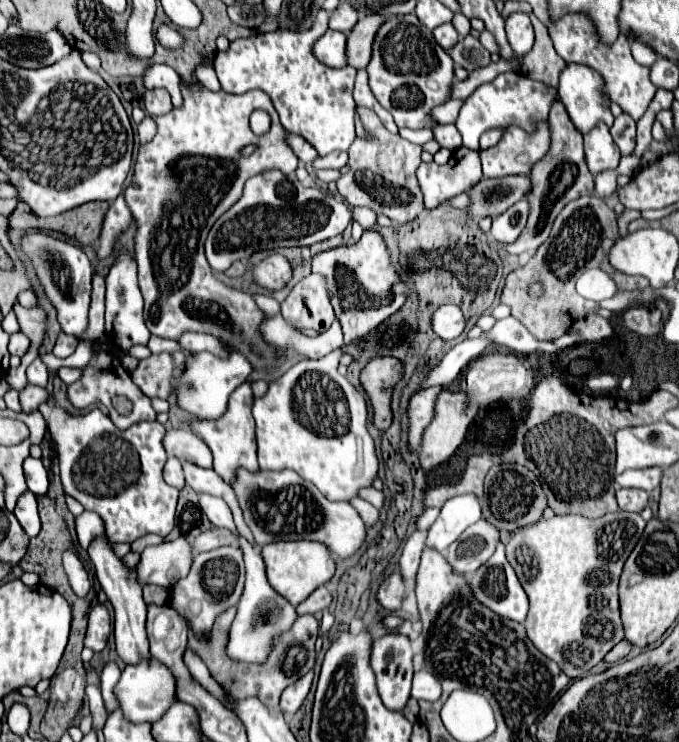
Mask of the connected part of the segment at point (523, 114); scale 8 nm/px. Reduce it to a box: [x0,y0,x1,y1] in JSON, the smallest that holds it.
[456,73,556,151]

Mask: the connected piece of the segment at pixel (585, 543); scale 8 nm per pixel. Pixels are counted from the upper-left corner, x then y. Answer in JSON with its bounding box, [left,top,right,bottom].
[508,511,646,679]

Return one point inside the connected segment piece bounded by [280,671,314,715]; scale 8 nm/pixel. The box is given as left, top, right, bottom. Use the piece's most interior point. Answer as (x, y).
(292, 699)

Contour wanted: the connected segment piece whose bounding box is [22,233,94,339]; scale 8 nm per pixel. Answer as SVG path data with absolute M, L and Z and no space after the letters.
M32 233L30 237L24 239L22 251L30 257L48 299L58 309L58 321L62 325L62 331L80 339L88 329L88 311L90 311L92 275L94 275L94 269L88 257L84 255L82 247L72 241L56 239L44 233Z

